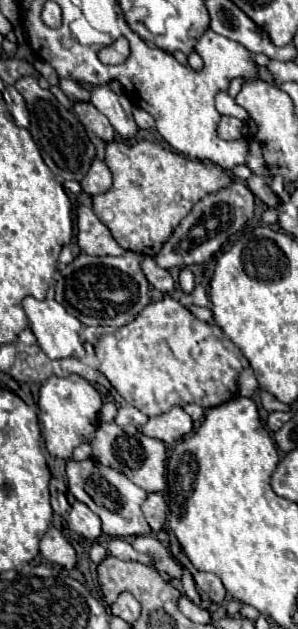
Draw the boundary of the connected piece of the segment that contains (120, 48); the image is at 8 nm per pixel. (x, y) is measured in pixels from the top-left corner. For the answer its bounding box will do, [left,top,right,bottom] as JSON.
[98,37,130,65]

